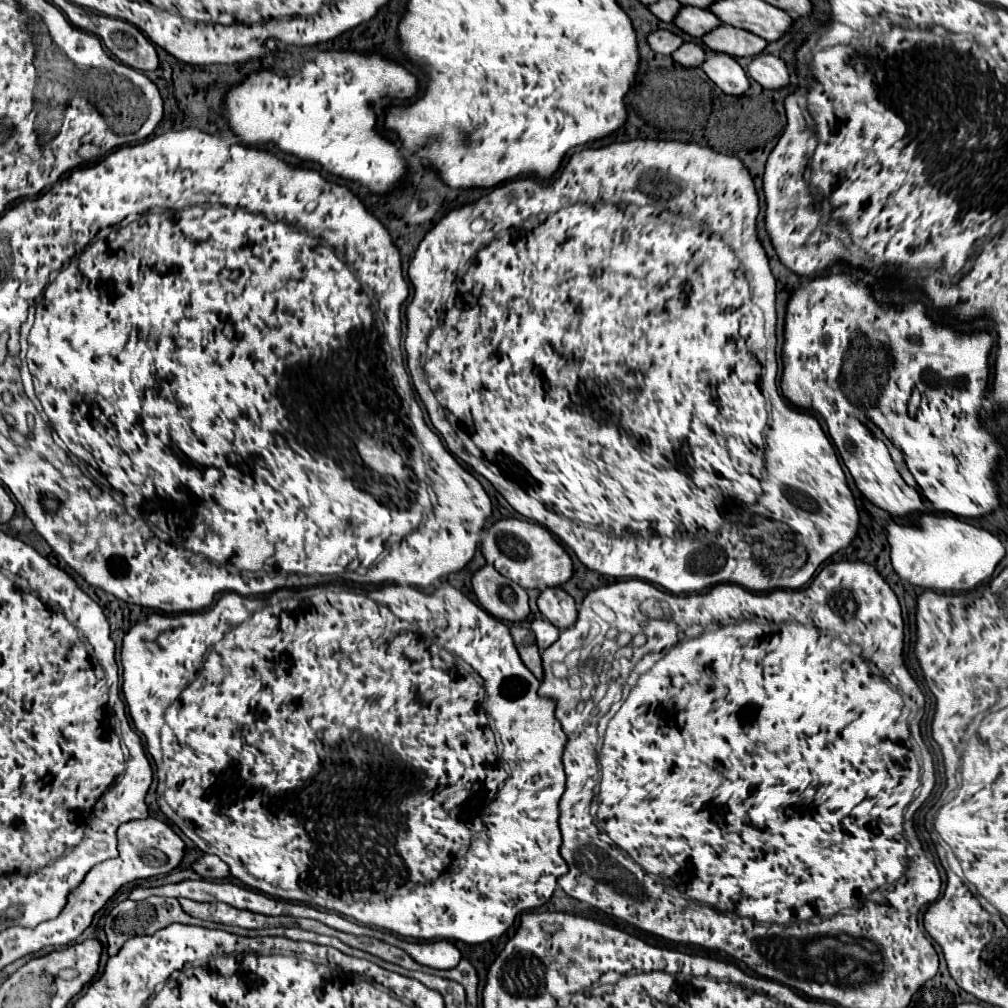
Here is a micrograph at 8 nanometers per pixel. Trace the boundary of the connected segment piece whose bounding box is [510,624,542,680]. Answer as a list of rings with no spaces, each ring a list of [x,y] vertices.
[[[512,624],[510,632],[512,632],[514,644],[518,648],[518,654],[520,654],[522,662],[540,680],[542,678],[542,658],[540,658],[540,650],[534,642],[534,636],[532,636],[530,628],[522,626],[522,624]]]

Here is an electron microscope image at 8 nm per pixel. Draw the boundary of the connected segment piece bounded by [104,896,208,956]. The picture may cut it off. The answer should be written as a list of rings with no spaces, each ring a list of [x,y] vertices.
[[[150,896],[146,900],[140,902],[132,902],[132,900],[124,900],[120,904],[116,904],[108,914],[106,914],[106,922],[104,922],[104,932],[106,932],[106,940],[108,940],[108,954],[114,956],[122,944],[126,940],[130,940],[134,934],[154,934],[156,930],[162,930],[174,922],[180,924],[190,924],[190,926],[206,926],[208,922],[198,920],[188,916],[186,912],[182,912],[178,900],[174,898],[162,898],[162,896]]]

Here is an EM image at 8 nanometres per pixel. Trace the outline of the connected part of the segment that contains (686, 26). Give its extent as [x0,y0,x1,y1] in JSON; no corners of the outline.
[672,6,722,38]

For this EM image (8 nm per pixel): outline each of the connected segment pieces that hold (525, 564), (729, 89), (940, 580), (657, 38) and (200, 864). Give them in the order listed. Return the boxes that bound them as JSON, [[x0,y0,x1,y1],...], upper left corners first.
[[480,518,572,588],[702,54,750,96],[888,514,1004,592],[648,30,682,54],[190,854,230,880]]

